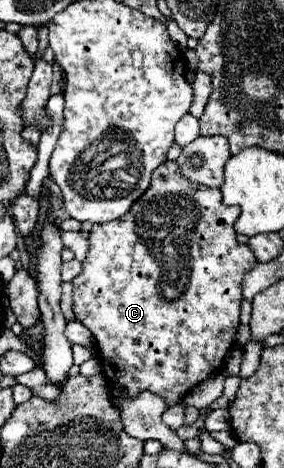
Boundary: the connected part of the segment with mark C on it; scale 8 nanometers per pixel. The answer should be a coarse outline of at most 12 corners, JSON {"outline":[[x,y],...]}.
{"outline":[[155,170],[93,224],[75,316],[173,406],[239,328],[237,206]]}

